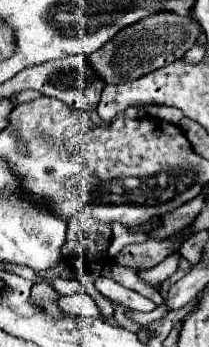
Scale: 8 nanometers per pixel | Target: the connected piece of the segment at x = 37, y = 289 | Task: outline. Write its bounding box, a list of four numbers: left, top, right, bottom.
[32,282,66,316]

